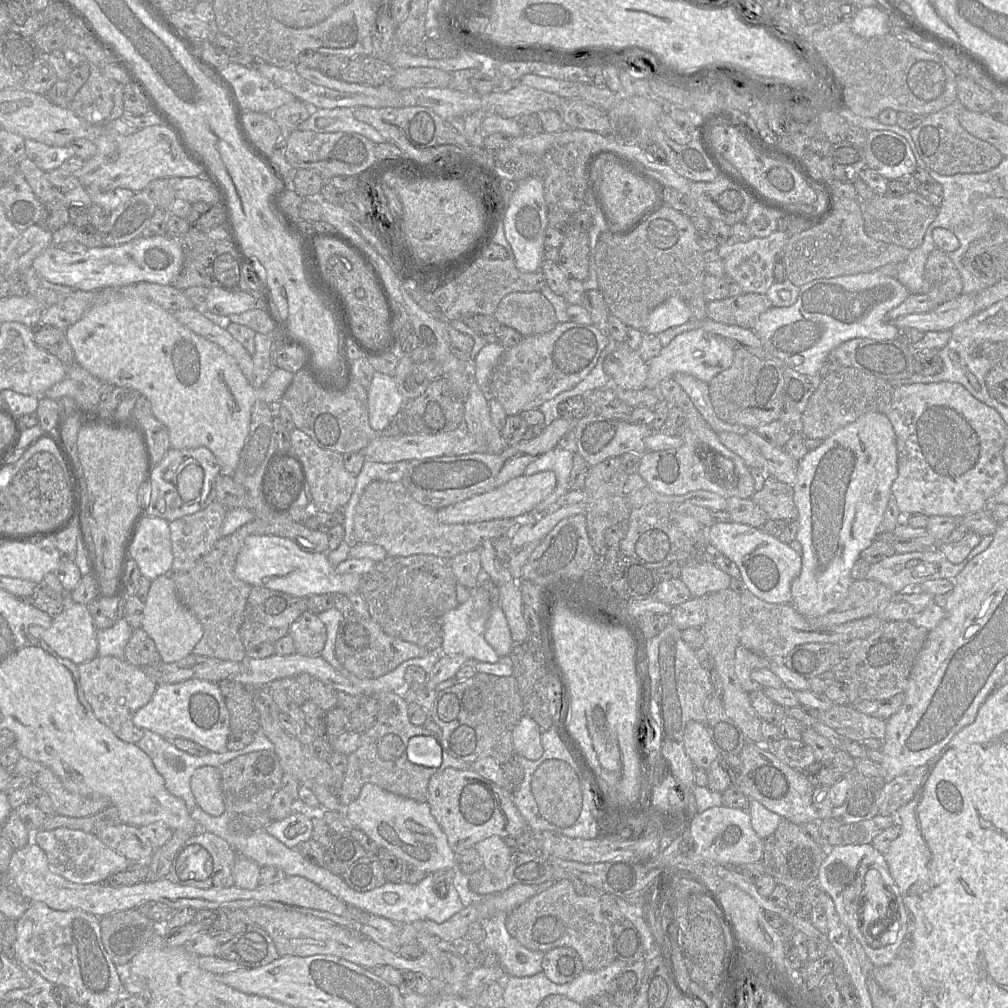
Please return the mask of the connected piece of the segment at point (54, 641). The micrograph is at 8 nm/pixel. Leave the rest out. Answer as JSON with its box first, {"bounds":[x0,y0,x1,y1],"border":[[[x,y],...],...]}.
{"bounds":[29,572,98,665],"border":[[[53,572],[44,577],[42,585],[48,586],[63,595],[64,608],[60,614],[52,619],[50,628],[44,629],[40,626],[31,626],[29,633],[35,638],[42,639],[59,656],[69,659],[76,665],[94,659],[98,655],[97,629],[87,606],[74,602],[70,597],[70,592],[64,589]]]}

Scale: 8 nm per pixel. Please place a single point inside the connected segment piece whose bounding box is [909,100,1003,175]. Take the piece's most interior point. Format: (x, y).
(943, 144)

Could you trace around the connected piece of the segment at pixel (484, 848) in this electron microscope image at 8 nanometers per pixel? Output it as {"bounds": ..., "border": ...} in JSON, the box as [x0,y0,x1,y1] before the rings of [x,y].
{"bounds":[474,837,511,877],"border":[[[488,837],[474,845],[483,861],[483,868],[496,877],[503,877],[509,867],[511,852],[503,838]]]}

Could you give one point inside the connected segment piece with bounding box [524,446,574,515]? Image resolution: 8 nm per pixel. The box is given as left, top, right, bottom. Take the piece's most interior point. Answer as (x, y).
(560, 461)

